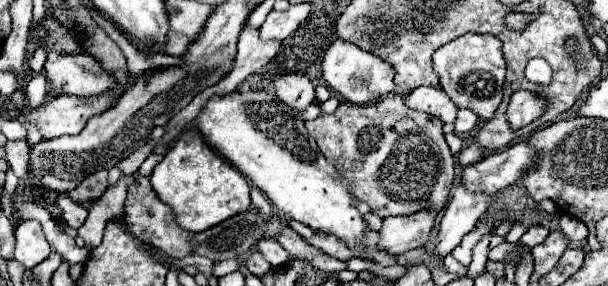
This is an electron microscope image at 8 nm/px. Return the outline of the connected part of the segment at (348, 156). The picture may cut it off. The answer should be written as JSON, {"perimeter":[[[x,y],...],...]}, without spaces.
{"perimeter":[[[388,95],[376,103],[352,105],[340,103],[334,113],[320,113],[314,121],[306,121],[308,133],[316,139],[322,155],[344,173],[352,185],[352,195],[370,205],[378,217],[408,215],[420,209],[442,209],[448,201],[454,181],[454,157],[442,135],[442,121],[430,113],[412,111],[404,95]]]}

